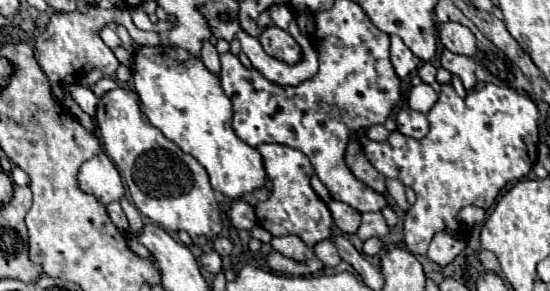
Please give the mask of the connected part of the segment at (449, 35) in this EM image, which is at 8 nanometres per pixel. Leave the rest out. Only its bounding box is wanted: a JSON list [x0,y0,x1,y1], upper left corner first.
[439,22,477,56]

